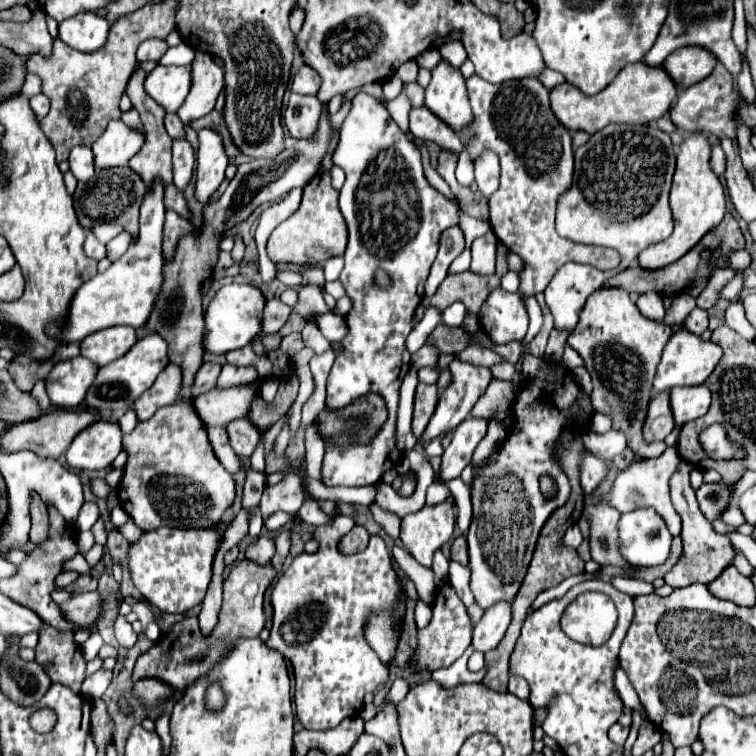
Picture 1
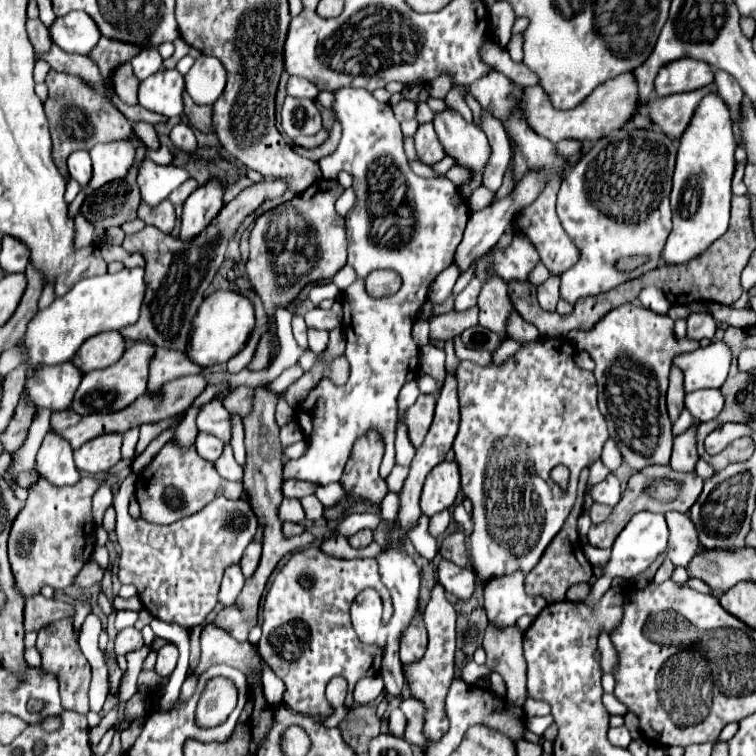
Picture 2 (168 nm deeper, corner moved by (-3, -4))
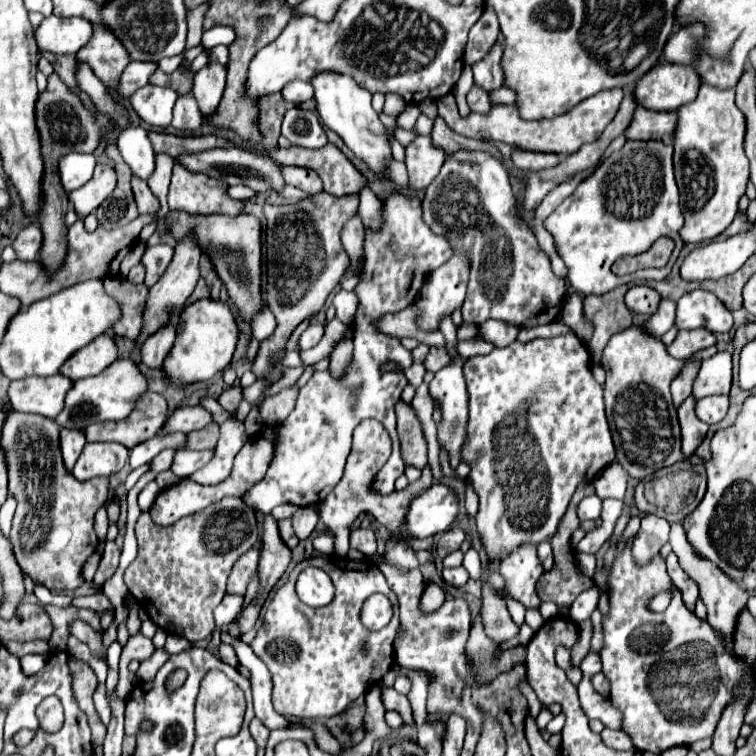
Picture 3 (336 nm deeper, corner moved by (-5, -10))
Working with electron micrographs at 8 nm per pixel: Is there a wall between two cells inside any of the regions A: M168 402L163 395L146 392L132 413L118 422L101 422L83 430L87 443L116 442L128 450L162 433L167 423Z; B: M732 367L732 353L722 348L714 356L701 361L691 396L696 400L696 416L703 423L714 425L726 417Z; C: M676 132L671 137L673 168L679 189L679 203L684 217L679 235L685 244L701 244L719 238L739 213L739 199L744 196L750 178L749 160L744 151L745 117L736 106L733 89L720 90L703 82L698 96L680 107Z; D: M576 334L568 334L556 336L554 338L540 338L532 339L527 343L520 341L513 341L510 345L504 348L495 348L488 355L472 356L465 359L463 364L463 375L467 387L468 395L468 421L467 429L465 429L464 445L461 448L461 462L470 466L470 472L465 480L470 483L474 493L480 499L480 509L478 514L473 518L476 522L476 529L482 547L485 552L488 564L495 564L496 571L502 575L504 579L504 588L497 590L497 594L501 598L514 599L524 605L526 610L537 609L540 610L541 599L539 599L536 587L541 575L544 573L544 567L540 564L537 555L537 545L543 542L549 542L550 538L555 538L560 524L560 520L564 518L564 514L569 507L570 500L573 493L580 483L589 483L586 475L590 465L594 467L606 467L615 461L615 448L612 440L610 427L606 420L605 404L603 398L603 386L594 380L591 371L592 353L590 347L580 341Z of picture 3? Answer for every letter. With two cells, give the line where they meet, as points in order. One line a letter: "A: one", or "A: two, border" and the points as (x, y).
A: one
B: two, border (728, 394), (710, 394), (696, 400)
C: one
D: two, border (536, 546), (523, 545), (518, 550), (514, 550), (504, 557), (496, 565)

